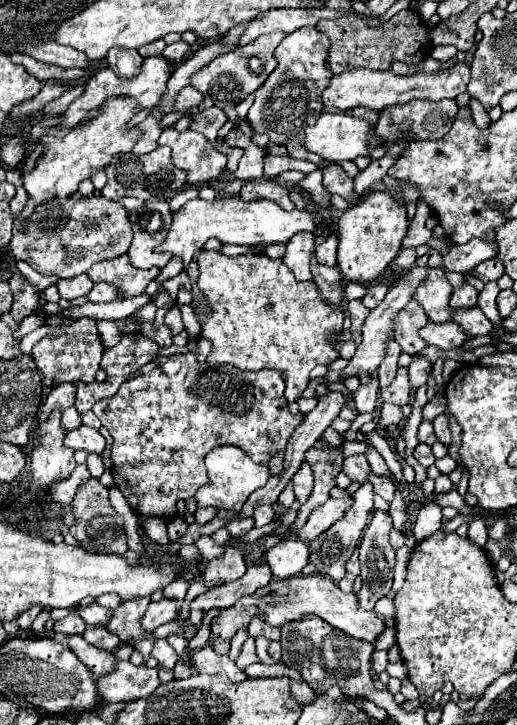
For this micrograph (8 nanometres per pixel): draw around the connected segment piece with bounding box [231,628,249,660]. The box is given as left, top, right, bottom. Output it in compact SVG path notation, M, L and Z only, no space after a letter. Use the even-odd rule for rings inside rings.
M241 628L235 636L233 636L233 640L231 640L231 660L237 660L237 656L241 654L241 648L243 648L243 642L249 638L249 632L247 632L247 628Z

